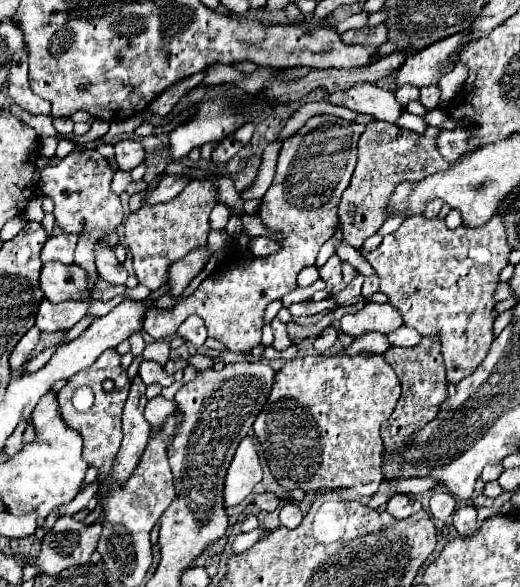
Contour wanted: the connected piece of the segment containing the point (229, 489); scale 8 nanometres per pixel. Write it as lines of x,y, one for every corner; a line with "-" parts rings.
244,437
236,449
236,455
230,463
224,487
224,503
226,507
234,507
242,503
256,483
262,479
262,465
258,461
256,447
250,437

